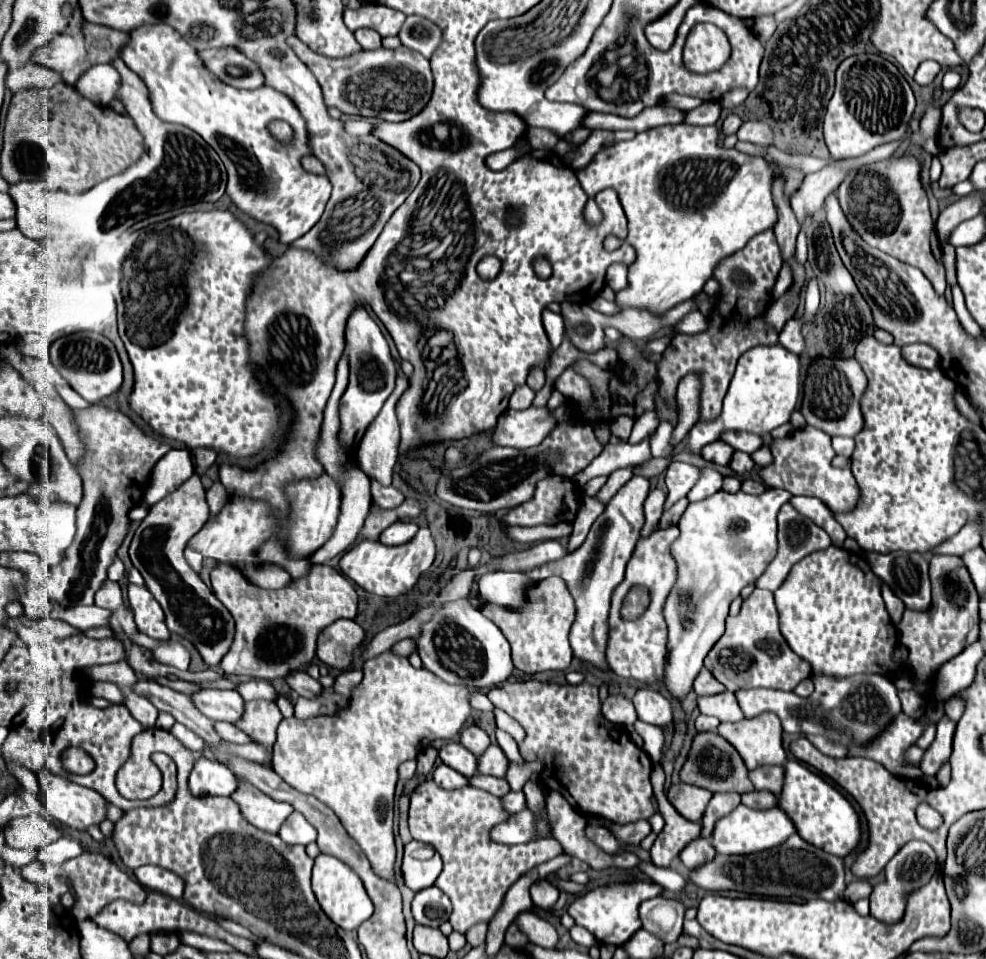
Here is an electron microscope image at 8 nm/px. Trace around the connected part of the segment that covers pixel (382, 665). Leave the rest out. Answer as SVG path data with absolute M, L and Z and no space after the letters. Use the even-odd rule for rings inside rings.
M383 652L379 654L377 658L373 660L367 660L365 664L365 676L363 680L359 682L359 686L355 686L355 690L351 690L351 702L343 708L337 708L335 714L331 716L315 716L311 720L299 720L299 718L285 718L277 730L277 742L273 746L273 770L287 782L291 784L293 788L297 788L299 792L305 792L305 794L311 794L315 798L319 798L323 804L331 806L331 810L339 816L341 824L345 826L345 830L355 838L355 842L361 846L361 850L365 852L365 856L369 858L375 874L387 878L389 882L395 882L393 880L393 866L395 866L395 842L393 842L393 794L395 794L395 784L397 784L397 768L399 764L403 764L405 760L413 760L419 750L427 748L429 742L433 740L451 740L463 726L465 722L469 720L471 716L471 704L469 704L469 696L473 692L477 692L477 688L473 686L451 686L447 682L443 682L441 678L437 678L435 674L429 674L429 670L415 670L407 658L401 658L401 656L395 656L391 652Z

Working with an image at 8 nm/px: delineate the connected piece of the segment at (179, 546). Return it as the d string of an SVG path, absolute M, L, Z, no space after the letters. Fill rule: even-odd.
M193 474L187 482L183 482L183 486L179 486L179 490L171 492L167 498L151 506L147 518L135 530L129 546L129 558L141 572L145 588L161 604L167 628L173 634L179 634L193 642L203 660L209 666L215 666L221 662L233 642L235 622L225 606L221 606L215 594L201 582L199 574L195 574L183 558L185 544L203 528L207 518L209 506L205 500L205 488L199 476Z

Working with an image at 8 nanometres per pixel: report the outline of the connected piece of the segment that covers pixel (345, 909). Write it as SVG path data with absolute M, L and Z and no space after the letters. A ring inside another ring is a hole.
M319 854L315 858L311 884L313 884L313 894L315 894L321 910L329 916L331 922L339 924L343 930L357 930L373 914L373 902L367 896L359 876L347 864L343 864L341 860L337 860L333 856Z

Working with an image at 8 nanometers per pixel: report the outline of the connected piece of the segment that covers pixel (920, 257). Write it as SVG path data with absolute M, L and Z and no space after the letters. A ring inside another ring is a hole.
M913 156L887 158L851 172L839 186L837 196L843 214L853 230L873 248L919 268L933 288L943 294L947 288L945 268L941 262L941 242L933 230L933 218L925 188L919 180L921 164Z

